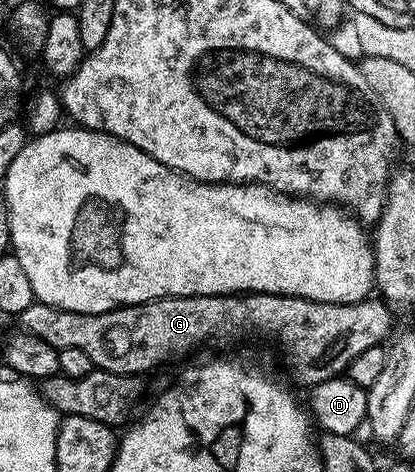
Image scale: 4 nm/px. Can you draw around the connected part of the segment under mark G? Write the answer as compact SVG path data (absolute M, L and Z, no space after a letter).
M221 294L213 298L158 298L152 302L142 302L141 304L133 304L132 306L118 306L116 310L109 312L101 312L100 314L82 314L81 312L69 312L68 310L58 310L49 304L41 301L34 302L29 308L25 308L23 314L18 315L17 322L20 322L22 329L26 333L37 336L41 340L45 340L45 344L49 344L54 350L61 351L65 348L81 348L81 352L86 352L89 360L93 360L95 369L108 370L114 374L125 374L128 376L146 375L146 370L151 370L154 366L159 366L162 362L171 362L174 358L183 358L186 354L194 352L198 346L231 346L234 342L239 342L242 338L251 338L254 334L260 334L263 338L272 338L277 345L283 349L283 354L287 357L287 366L295 373L295 378L304 388L310 388L321 384L330 378L338 378L346 371L353 360L357 360L357 356L361 356L361 352L365 352L365 348L373 348L380 344L386 343L392 337L393 328L391 328L392 307L386 301L371 302L372 300L364 300L362 302L354 302L353 304L325 304L324 302L314 302L313 300L305 300L304 298L294 298L293 296L285 296L284 294Z

